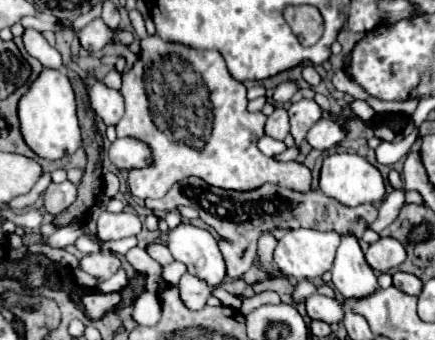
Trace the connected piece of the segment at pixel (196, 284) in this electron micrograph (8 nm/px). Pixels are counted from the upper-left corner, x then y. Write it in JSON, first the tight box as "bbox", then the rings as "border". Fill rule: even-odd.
{"bbox":[179,273,211,309],"border":[[[185,273],[179,281],[179,293],[181,293],[183,303],[189,309],[201,309],[203,305],[207,305],[211,287],[203,279],[197,279],[191,273]]]}

